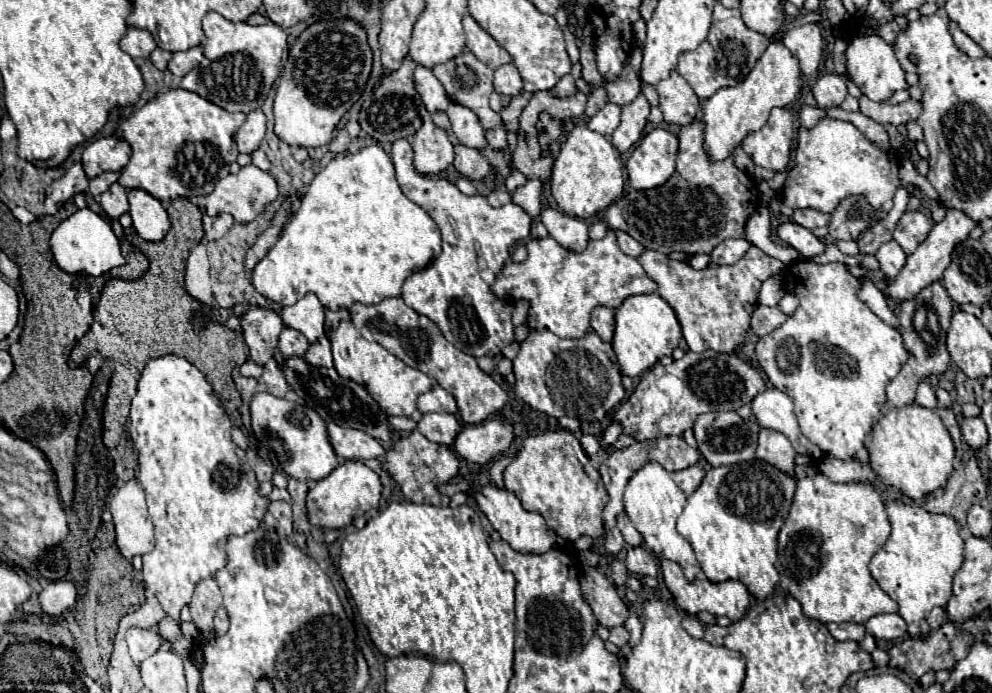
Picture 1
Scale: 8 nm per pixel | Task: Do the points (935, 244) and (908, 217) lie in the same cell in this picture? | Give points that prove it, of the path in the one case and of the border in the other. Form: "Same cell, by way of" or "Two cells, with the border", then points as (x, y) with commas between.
Two cells, with the border (906, 255), (913, 254), (919, 247), (919, 244), (924, 243), (934, 223)

